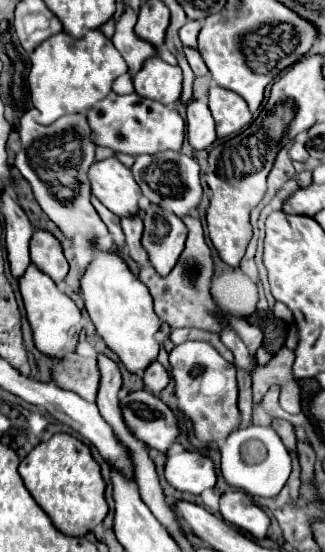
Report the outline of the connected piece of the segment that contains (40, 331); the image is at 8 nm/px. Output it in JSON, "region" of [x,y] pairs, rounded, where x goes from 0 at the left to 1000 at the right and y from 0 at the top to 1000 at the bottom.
{"region":[[[105,478],[80,489],[80,496],[62,504],[62,533],[74,540],[80,576],[105,605],[105,627],[154,649],[197,649],[197,641],[228,638],[240,623],[252,587],[252,569],[234,558],[234,551],[178,525],[166,507],[154,500],[135,500]]]}

